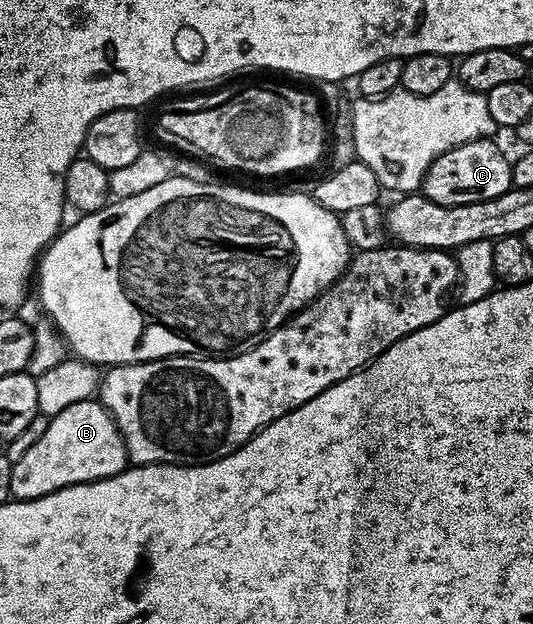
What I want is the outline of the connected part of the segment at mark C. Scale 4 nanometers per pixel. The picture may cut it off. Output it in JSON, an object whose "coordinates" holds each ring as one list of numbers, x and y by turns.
{"coordinates":[[481,138,478,140,468,140,462,146,454,146,450,150,446,150,446,154,442,154,438,158,434,158,434,162,430,162,430,166,424,175,422,185,422,195,430,202,438,202,438,206,466,206,470,202,486,202,490,198,498,198,498,194,506,194,508,189,512,187,512,160,509,157,504,157,504,152,495,144,495,139]]}

